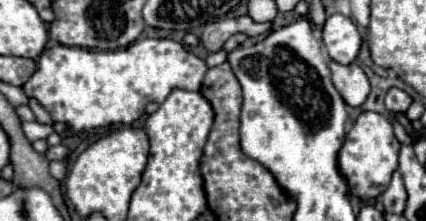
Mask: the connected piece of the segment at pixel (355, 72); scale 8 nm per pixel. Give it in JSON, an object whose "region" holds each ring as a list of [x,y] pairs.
{"region":[[[329,61],[329,69],[333,75],[333,85],[341,93],[347,105],[359,107],[369,95],[369,79],[357,63],[341,65],[337,61]]]}

